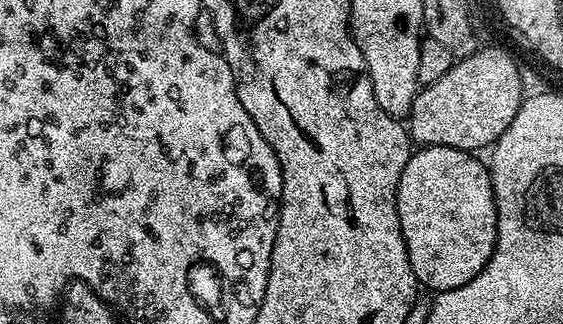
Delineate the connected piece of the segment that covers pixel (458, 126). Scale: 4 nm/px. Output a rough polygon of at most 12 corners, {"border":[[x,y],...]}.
{"border":[[485,48],[423,86],[412,143],[483,152],[520,104],[516,55]]}

